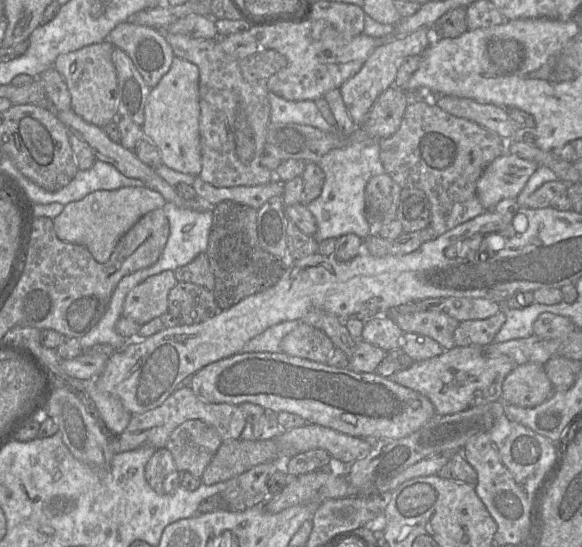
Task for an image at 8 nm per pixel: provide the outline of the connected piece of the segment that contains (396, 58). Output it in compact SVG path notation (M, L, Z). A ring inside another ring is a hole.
M421 28L405 37L392 40L377 47L363 64L360 71L348 79L340 88L340 93L350 117L360 126L376 98L394 85L402 60L410 55L422 54L428 47L428 28ZM427 32L427 33L426 33Z

